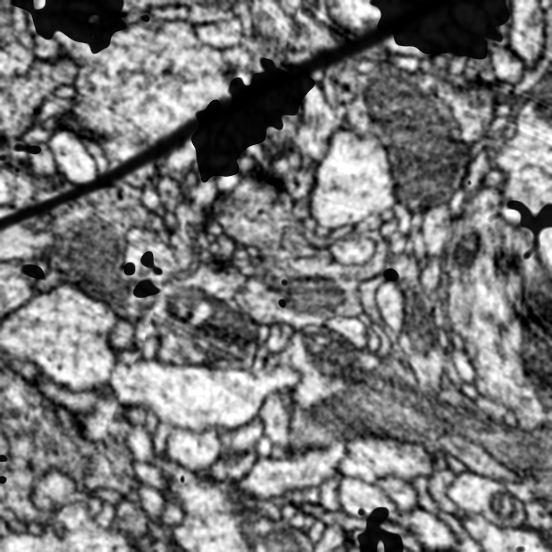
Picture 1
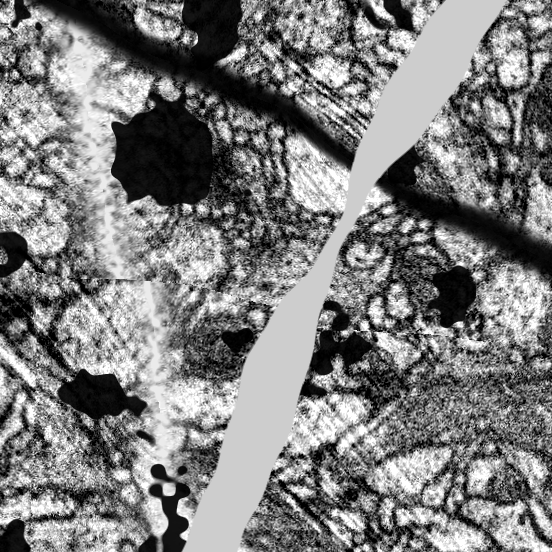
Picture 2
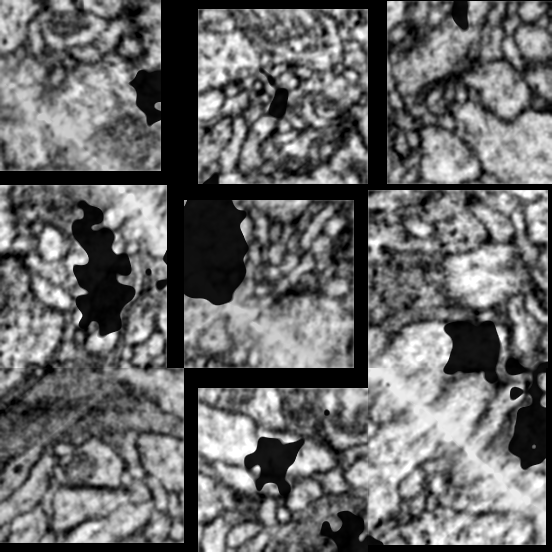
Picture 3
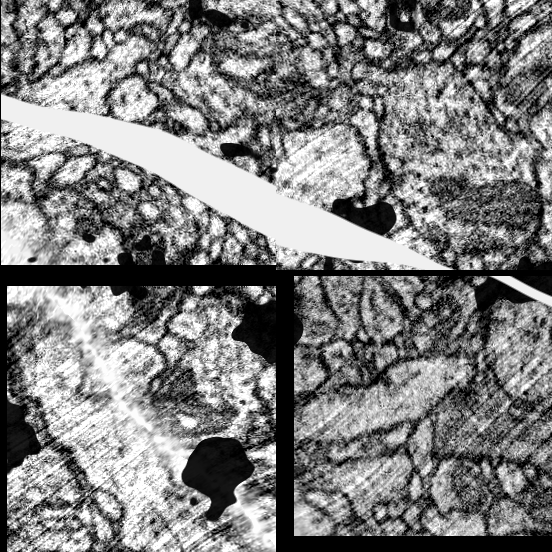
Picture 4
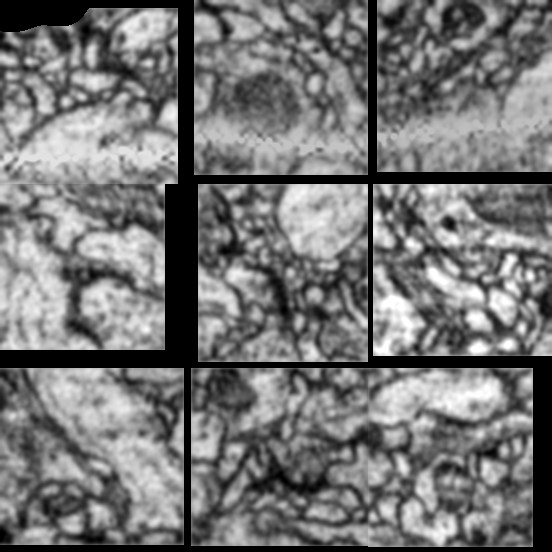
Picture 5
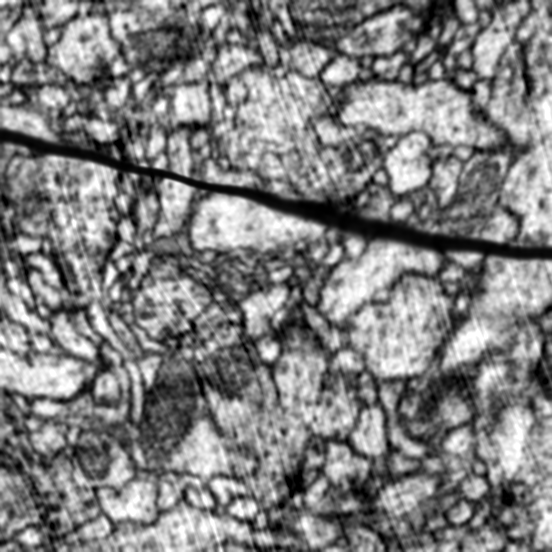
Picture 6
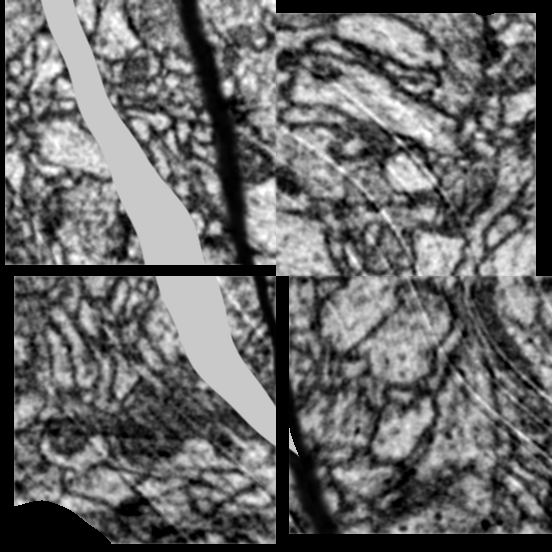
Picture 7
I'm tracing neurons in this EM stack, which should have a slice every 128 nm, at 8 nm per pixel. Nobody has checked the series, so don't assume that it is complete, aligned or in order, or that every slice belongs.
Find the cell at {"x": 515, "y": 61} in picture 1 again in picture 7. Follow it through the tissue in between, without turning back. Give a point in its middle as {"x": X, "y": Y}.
{"x": 65, "y": 90}

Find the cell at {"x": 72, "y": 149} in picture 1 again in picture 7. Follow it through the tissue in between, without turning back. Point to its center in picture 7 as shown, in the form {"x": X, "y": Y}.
{"x": 518, "y": 104}

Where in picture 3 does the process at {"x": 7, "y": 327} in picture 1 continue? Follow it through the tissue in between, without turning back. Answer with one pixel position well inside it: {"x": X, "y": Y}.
{"x": 432, "y": 360}

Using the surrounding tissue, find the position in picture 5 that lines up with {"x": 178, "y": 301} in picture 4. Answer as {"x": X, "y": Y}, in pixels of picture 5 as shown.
{"x": 216, "y": 270}

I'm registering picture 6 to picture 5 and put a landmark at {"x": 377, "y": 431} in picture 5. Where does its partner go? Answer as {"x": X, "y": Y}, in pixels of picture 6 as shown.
{"x": 167, "y": 407}

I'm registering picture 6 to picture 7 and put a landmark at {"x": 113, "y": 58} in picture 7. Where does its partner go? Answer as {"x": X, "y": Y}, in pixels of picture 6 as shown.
{"x": 75, "y": 73}

